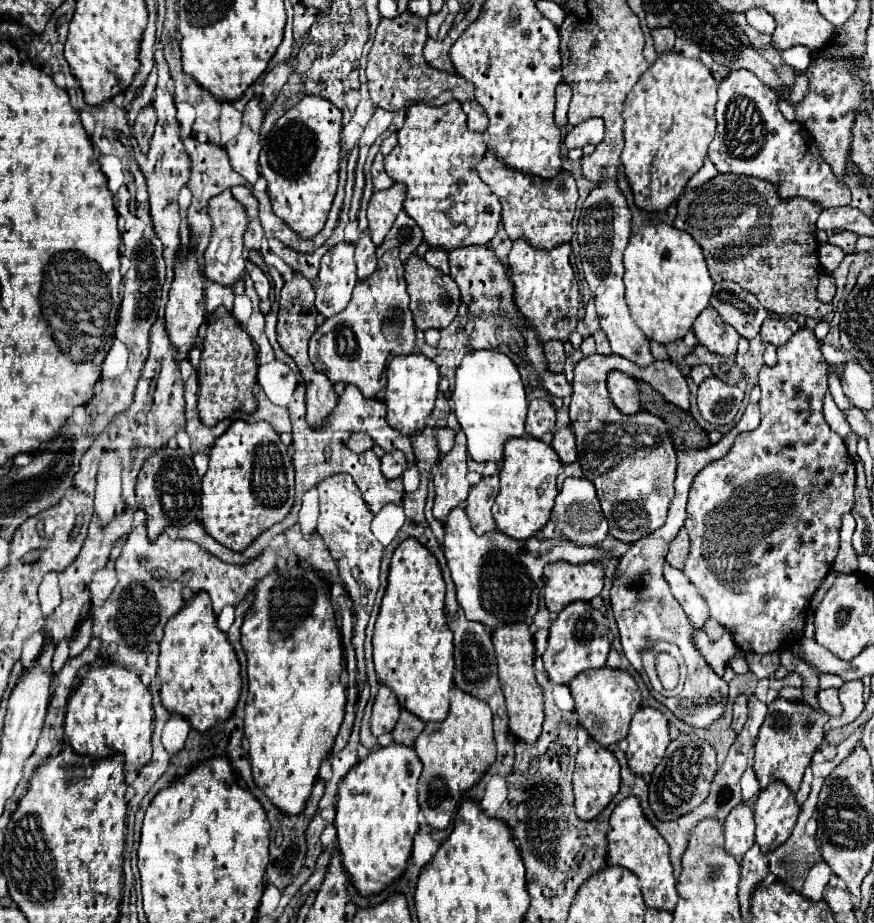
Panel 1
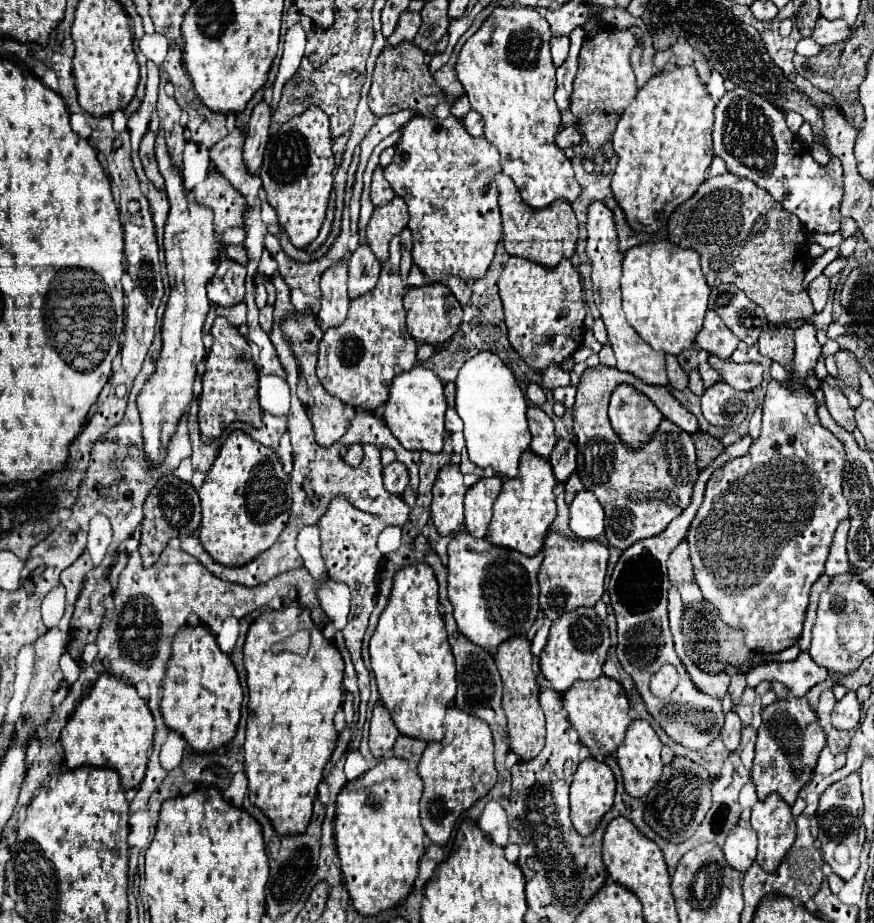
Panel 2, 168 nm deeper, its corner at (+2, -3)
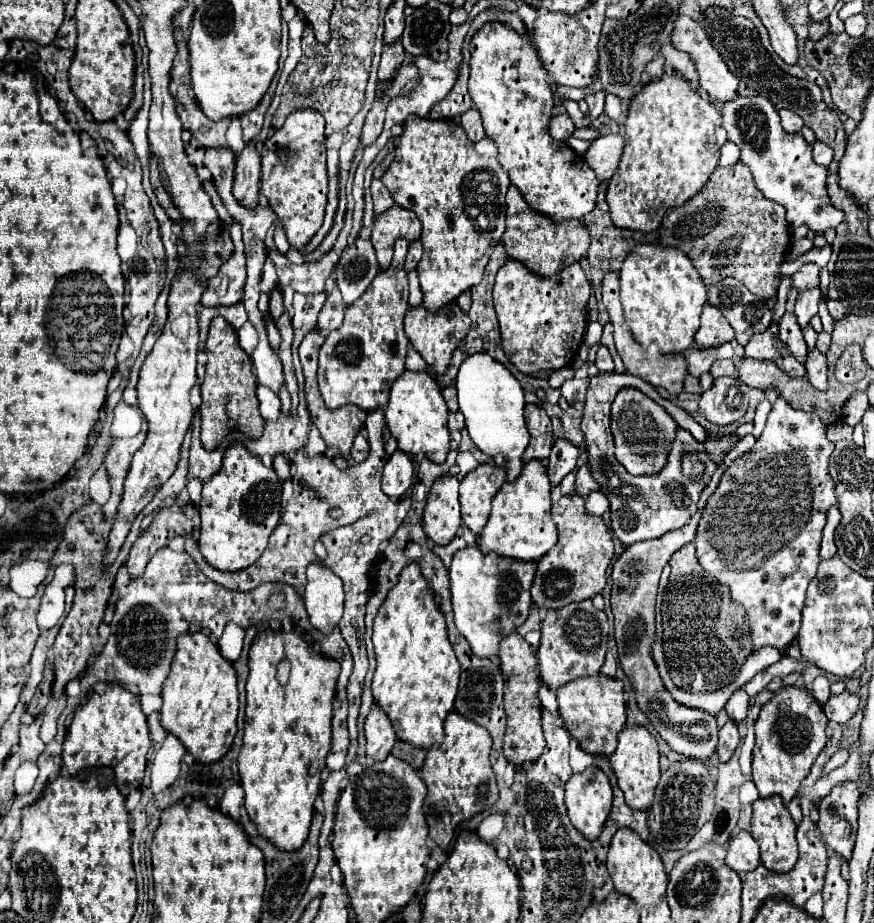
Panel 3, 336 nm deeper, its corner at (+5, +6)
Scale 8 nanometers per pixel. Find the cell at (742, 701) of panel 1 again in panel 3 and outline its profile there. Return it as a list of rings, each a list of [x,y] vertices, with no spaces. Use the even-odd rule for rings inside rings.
[[[730,719],[730,721],[726,721],[726,725],[718,733],[718,755],[720,755],[720,761],[726,761],[728,757],[732,757],[738,741],[740,741],[738,725]]]

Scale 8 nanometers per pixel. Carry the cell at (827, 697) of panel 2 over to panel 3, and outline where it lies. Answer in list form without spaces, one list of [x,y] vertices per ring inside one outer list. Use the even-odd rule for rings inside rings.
[[[820,675],[814,679],[814,687],[812,687],[812,695],[816,697],[816,701],[820,705],[824,705],[830,699],[830,681],[826,675]]]

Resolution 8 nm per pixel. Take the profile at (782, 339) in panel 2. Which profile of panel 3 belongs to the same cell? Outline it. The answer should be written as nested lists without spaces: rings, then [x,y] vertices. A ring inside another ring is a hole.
[[[772,323],[766,331],[756,333],[748,345],[746,345],[746,357],[754,357],[754,359],[770,359],[776,361],[784,355],[790,355],[786,343],[782,343],[780,335],[778,335],[778,323]]]

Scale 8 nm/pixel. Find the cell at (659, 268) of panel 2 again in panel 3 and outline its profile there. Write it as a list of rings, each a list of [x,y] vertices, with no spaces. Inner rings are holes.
[[[642,243],[636,245],[622,263],[620,301],[634,339],[640,345],[654,347],[660,353],[680,353],[694,343],[700,311],[706,303],[706,285],[690,257],[680,249]]]

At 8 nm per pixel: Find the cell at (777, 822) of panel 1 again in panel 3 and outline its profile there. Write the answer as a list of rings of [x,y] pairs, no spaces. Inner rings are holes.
[[[778,795],[766,797],[766,799],[758,799],[752,803],[754,813],[752,813],[752,825],[750,825],[750,833],[756,839],[756,843],[760,845],[760,861],[766,869],[782,873],[782,871],[790,871],[794,867],[794,861],[798,859],[798,847],[796,847],[796,823],[792,821],[786,805],[782,803],[782,799]]]

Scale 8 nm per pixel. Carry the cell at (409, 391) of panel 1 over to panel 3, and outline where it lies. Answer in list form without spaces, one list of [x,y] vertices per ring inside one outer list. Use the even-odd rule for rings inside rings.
[[[404,371],[398,381],[394,381],[388,405],[384,409],[390,433],[398,441],[398,449],[408,455],[424,453],[430,461],[442,463],[450,449],[450,433],[446,427],[448,407],[442,397],[442,389],[428,371]]]

